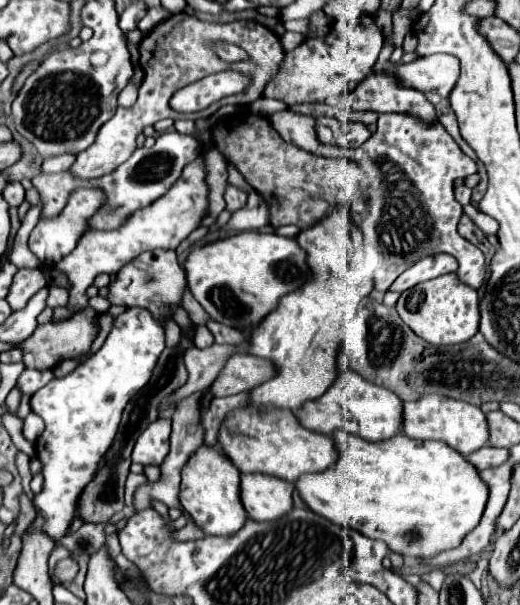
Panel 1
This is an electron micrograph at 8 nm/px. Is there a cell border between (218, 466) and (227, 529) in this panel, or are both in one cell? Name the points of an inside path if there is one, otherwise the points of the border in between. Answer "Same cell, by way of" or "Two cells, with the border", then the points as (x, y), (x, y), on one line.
Same cell, by way of (222, 502), (228, 516)

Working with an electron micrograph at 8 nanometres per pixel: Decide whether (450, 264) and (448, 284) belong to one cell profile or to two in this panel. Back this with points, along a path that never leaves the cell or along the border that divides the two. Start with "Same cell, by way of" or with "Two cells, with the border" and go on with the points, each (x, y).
Two cells, with the border (401, 293), (413, 288), (416, 284), (433, 280), (444, 274), (456, 273)

